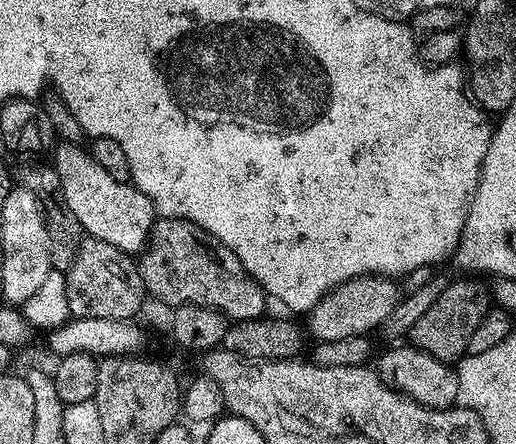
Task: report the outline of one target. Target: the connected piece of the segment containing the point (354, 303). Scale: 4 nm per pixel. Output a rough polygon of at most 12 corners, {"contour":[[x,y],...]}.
{"contour":[[388,276],[351,278],[307,315],[316,340],[371,335],[402,291]]}

